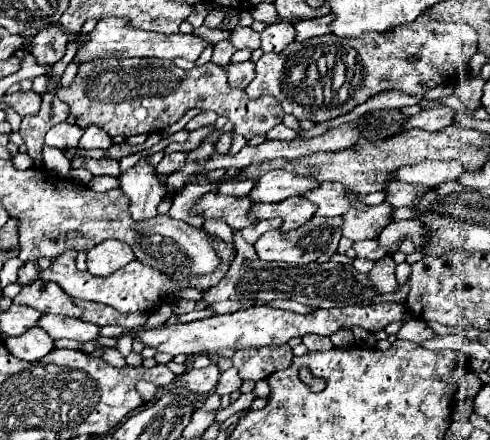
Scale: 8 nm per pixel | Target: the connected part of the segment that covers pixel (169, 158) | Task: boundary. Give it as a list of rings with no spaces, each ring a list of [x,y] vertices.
[[[174,152],[174,154],[166,154],[162,158],[162,162],[156,166],[156,172],[160,174],[172,174],[176,170],[180,170],[184,166],[184,160],[186,160],[186,152]]]

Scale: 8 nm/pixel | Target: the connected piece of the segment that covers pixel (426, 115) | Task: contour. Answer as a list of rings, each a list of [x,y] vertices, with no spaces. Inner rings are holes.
[[[448,106],[434,107],[432,110],[422,110],[410,118],[404,118],[404,128],[422,128],[428,132],[437,132],[454,122],[454,108]]]

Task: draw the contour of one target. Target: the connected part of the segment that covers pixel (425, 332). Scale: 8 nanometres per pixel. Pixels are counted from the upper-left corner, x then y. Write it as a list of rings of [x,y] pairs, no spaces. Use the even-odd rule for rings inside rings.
[[[408,318],[408,320],[404,320],[404,322],[402,322],[402,328],[400,328],[400,332],[398,332],[398,338],[410,340],[410,342],[416,342],[416,344],[420,344],[422,340],[428,340],[428,338],[432,338],[432,336],[434,336],[432,329],[426,326],[426,322],[422,322],[422,320],[418,320],[418,318]]]

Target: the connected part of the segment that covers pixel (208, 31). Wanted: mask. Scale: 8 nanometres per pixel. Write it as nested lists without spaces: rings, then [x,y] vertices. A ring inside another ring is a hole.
[[[200,26],[200,28],[196,28],[194,30],[194,34],[196,36],[200,36],[202,40],[206,40],[206,42],[210,42],[210,44],[216,44],[216,42],[220,42],[220,40],[226,40],[228,38],[228,32],[226,30],[220,30],[220,28],[208,28],[208,26]]]

